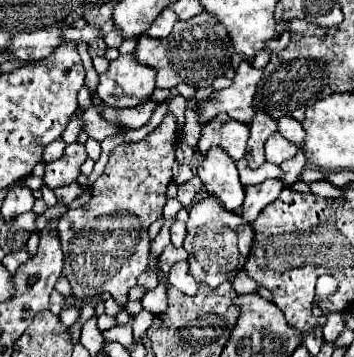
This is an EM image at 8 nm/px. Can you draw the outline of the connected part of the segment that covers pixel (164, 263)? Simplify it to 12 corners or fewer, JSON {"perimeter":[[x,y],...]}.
{"perimeter":[[172,244],[160,254],[160,268],[164,274],[172,264],[188,260],[184,248]]}

